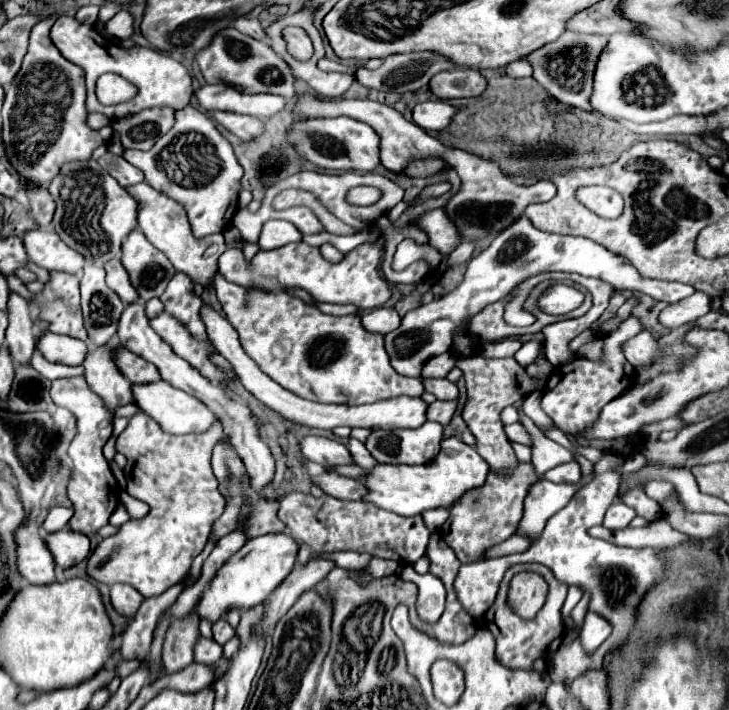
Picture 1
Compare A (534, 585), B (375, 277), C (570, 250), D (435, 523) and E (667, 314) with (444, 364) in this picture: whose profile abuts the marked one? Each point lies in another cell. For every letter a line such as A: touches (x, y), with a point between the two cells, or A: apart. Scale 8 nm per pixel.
A: apart
B: apart
C: touches (431, 358)
D: apart
E: apart

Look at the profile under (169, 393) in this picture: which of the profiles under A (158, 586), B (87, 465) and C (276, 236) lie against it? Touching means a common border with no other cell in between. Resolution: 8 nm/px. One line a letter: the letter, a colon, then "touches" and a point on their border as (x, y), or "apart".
A: touches (172, 433)
B: apart
C: apart

